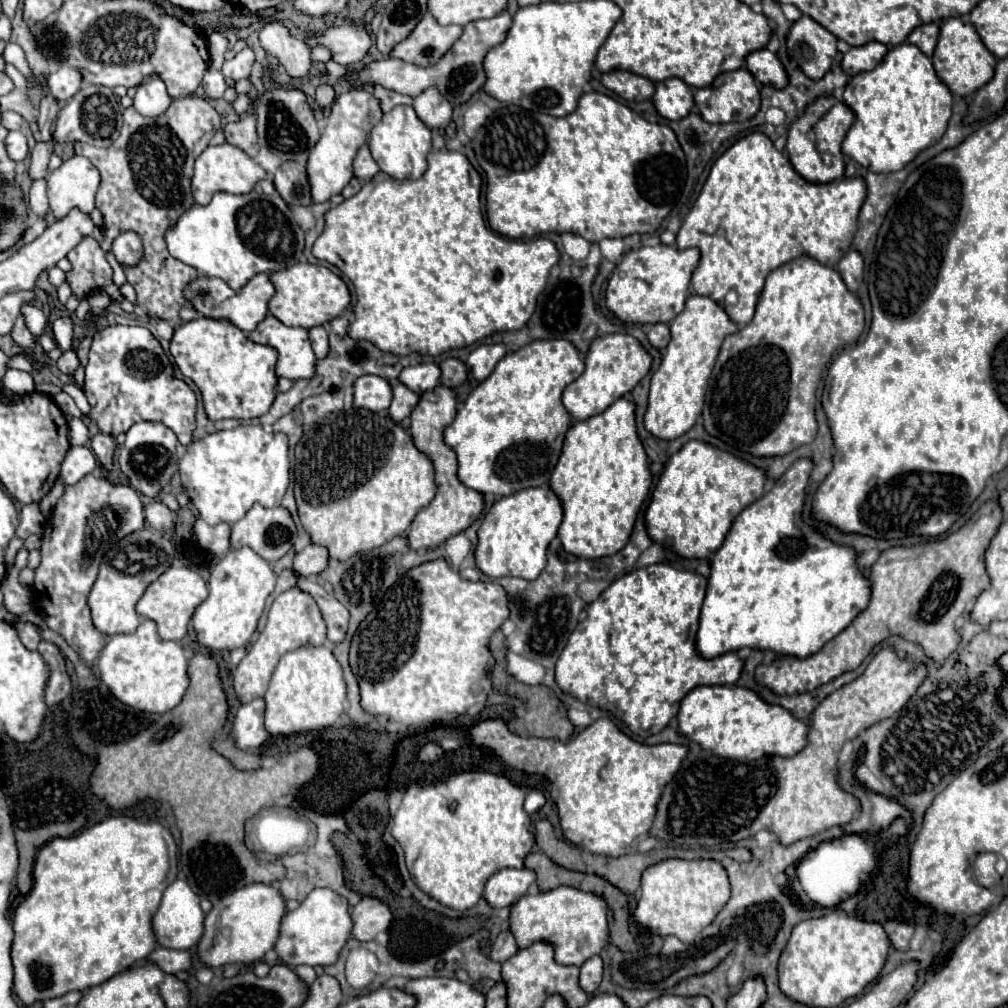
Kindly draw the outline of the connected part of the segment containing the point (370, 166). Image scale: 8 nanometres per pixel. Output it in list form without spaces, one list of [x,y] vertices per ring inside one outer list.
[[[364,144],[364,146],[360,148],[360,152],[358,152],[358,156],[354,158],[354,176],[356,176],[362,184],[366,184],[368,180],[372,180],[372,178],[378,174],[378,170],[380,170],[378,164],[372,160],[368,146]]]

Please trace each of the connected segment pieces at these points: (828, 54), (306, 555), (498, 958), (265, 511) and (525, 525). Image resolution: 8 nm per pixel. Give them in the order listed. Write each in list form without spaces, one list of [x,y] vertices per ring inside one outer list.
[[[802,16],[788,34],[788,54],[794,58],[804,74],[812,80],[820,80],[836,58],[838,38],[810,16]]]
[[[308,544],[300,554],[294,558],[294,572],[300,576],[314,576],[320,574],[328,566],[328,550],[324,546]]]
[[[502,930],[500,936],[496,938],[496,942],[492,944],[490,960],[494,960],[494,962],[506,962],[516,952],[518,952],[518,946],[514,942],[514,936],[508,930]]]
[[[254,504],[246,516],[242,520],[238,520],[236,524],[232,524],[232,536],[230,536],[230,546],[236,550],[240,546],[248,546],[252,548],[258,556],[262,556],[266,562],[276,562],[280,560],[294,544],[294,540],[298,538],[296,532],[296,524],[290,518],[290,512],[282,506],[276,508],[262,508],[260,504]]]
[[[524,488],[512,496],[494,502],[478,528],[478,544],[474,550],[476,566],[490,578],[518,576],[534,580],[546,566],[546,550],[562,524],[562,504],[548,488]]]

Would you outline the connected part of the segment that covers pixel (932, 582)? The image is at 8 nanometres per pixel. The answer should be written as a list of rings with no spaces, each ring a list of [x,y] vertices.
[[[996,500],[986,502],[980,510],[958,530],[942,540],[912,548],[884,550],[868,572],[870,602],[852,624],[832,638],[820,652],[808,658],[780,656],[772,664],[756,668],[756,682],[770,688],[774,694],[804,694],[822,684],[832,682],[844,672],[856,670],[862,660],[888,636],[902,636],[918,644],[934,662],[946,660],[960,642],[960,632],[954,628],[966,604],[990,586],[990,576],[984,568],[984,552],[1002,522],[1002,510]]]

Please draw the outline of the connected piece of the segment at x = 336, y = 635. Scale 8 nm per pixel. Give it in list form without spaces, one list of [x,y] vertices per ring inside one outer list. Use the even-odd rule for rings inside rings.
[[[298,578],[296,586],[316,600],[320,614],[328,628],[328,640],[332,644],[338,644],[344,638],[344,632],[348,628],[348,610],[332,594],[328,594],[320,584],[316,584],[312,580]]]

